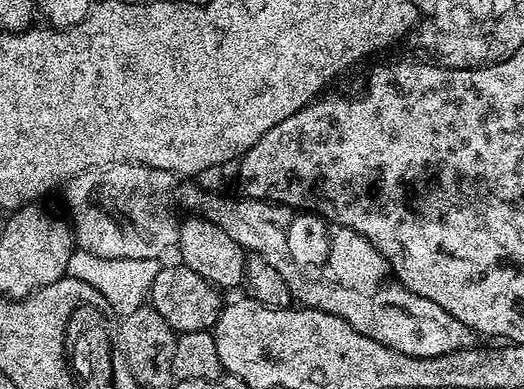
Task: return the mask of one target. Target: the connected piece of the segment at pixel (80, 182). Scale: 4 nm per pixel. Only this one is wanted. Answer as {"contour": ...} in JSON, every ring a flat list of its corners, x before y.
{"contour":[[111,163,98,169,90,169,86,173,78,173,62,187,64,203,68,206,66,215,72,224,72,234,76,237,77,248,94,253,98,257,159,260,160,255,171,248,173,250,179,244,182,219,181,216,178,217,178,207,188,211,186,213,206,218,212,224,225,229,226,233,234,241,238,241,244,250,260,255,270,265,274,265,274,269,278,269,278,273,282,273,292,298,297,304,342,317,347,324,357,329,358,333,385,343,387,347,398,353,406,353,410,357,438,357,446,353,461,351,464,347,477,346,476,332,471,331,462,321,458,321,458,317,448,317,446,309,442,309,442,305,438,305,426,297,418,297,418,293,412,291,409,292,409,295,403,296,403,301,398,300,398,295,402,293,399,284,392,283,377,292,367,293,340,285,335,274,327,265,300,265,294,261,290,255,287,239,288,222,292,217,289,208,273,204,268,200,243,197,225,198,212,191,206,191,194,183,196,182,181,179,172,171,154,169,150,165,141,163]]}

